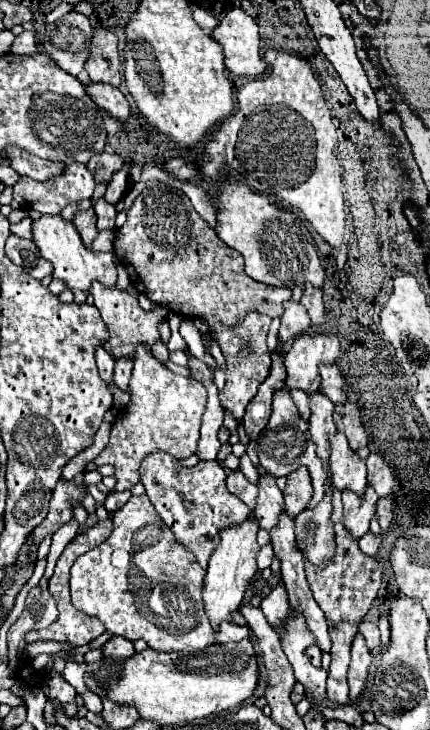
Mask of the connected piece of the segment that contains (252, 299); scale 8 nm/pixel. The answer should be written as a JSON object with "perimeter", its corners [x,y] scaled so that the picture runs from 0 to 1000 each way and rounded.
{"perimeter":[[[363,247],[340,252],[330,266],[312,274],[307,285],[298,288],[298,301],[288,304],[284,312],[270,315],[265,348],[293,364],[293,373],[302,375],[321,400],[330,400],[340,408],[349,408],[363,418],[391,426],[419,432],[428,427],[428,433],[474,436],[493,460],[498,460],[502,444],[549,447],[558,438],[567,438],[567,430],[586,425],[605,430],[623,430],[628,436],[651,436],[656,416],[670,414],[679,405],[674,395],[623,392],[572,378],[567,353],[549,342],[526,337],[502,323],[502,318],[479,310],[479,304],[447,285],[442,271],[419,258],[391,255]]]}

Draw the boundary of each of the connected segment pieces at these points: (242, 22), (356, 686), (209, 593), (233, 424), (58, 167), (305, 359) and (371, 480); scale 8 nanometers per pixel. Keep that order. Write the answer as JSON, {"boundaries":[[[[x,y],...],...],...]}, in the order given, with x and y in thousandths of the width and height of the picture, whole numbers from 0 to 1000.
{"boundaries":[[[[558,11],[535,14],[493,52],[521,66],[526,93],[549,104],[605,104],[619,96],[614,82],[605,79],[605,44],[586,22]]],[[[842,868],[823,874],[819,882],[819,907],[809,915],[809,940],[814,940],[814,962],[833,962],[842,948],[851,945],[856,932],[856,915],[860,915],[860,890],[851,888],[851,879]]],[[[572,712],[558,721],[535,721],[512,729],[516,740],[484,770],[474,805],[470,805],[474,836],[479,836],[479,844],[484,844],[498,863],[507,863],[512,852],[521,852],[521,849],[540,852],[544,838],[553,838],[558,827],[567,825],[581,795],[591,795],[591,789],[600,784],[600,773],[595,773],[595,759],[605,753],[605,748],[595,742],[600,723],[605,721],[595,712]]],[[[521,562],[521,586],[530,586],[535,589],[535,608],[549,608],[553,603],[558,603],[558,597],[553,597],[553,584],[558,584],[558,578],[530,564],[530,562]]],[[[19,203],[19,225],[42,238],[79,244],[88,249],[116,247],[121,241],[140,241],[140,236],[149,236],[149,227],[140,222],[98,219],[88,214],[65,211],[65,208],[47,208],[42,203]]],[[[707,458],[684,466],[674,482],[660,488],[665,501],[665,529],[698,532],[716,540],[735,540],[744,534],[744,499],[777,499],[791,488],[791,463],[781,458]]],[[[860,619],[860,625],[851,627],[851,638],[856,638],[856,663],[874,671],[874,677],[884,682],[902,679],[912,674],[912,666],[916,666],[912,641],[874,619]]]]}

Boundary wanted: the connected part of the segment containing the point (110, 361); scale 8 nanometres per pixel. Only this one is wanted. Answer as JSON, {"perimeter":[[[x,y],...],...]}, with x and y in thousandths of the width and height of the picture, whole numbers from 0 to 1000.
{"perimeter":[[[233,474],[223,477],[223,499],[228,499],[228,510],[233,510],[233,518],[256,526],[260,523],[260,507],[265,507],[265,490]]]}

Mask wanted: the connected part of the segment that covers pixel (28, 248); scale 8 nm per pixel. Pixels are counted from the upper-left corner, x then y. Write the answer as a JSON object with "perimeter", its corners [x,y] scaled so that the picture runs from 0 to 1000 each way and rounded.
{"perimeter":[[[23,321],[14,332],[14,348],[33,362],[51,364],[84,384],[98,384],[102,378],[121,375],[121,364],[112,362],[112,356],[93,351],[93,342],[84,342],[79,329],[60,329],[37,321]]]}

